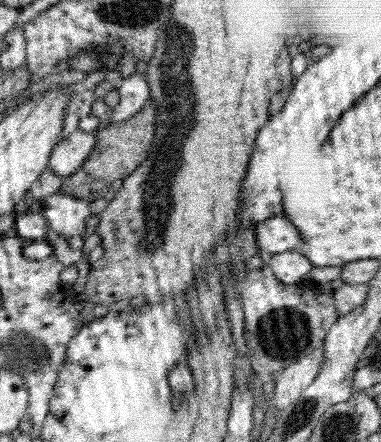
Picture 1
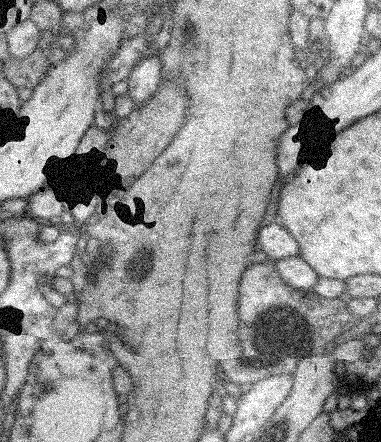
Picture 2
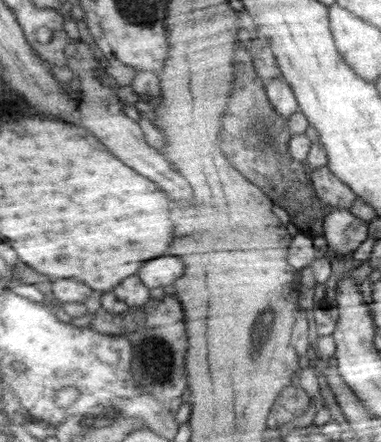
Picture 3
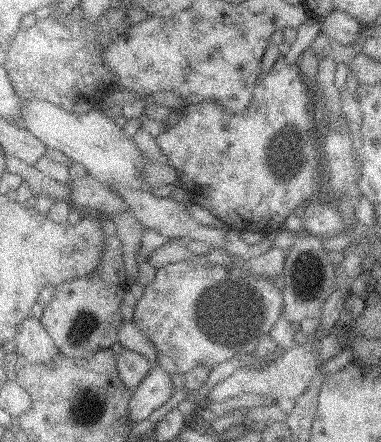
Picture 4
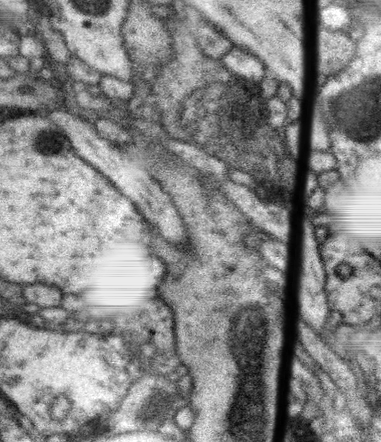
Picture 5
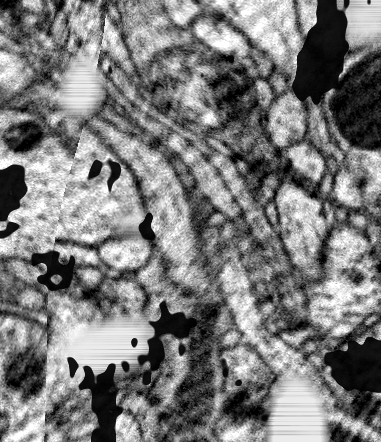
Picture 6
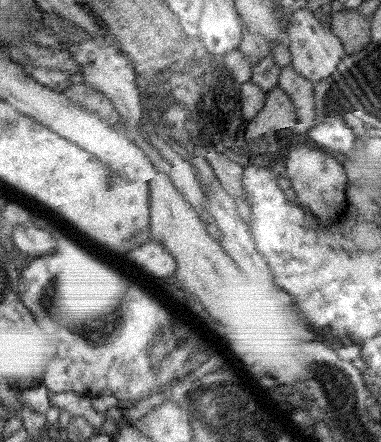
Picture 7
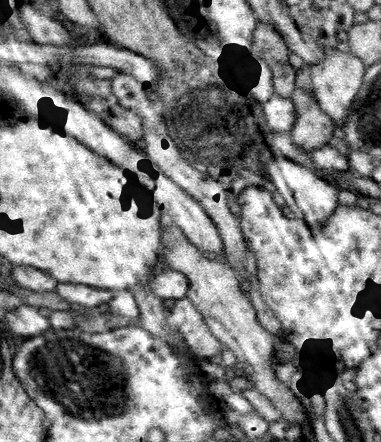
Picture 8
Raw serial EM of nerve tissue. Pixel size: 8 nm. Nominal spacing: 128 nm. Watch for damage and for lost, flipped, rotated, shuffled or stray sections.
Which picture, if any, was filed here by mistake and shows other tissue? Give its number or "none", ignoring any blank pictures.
4

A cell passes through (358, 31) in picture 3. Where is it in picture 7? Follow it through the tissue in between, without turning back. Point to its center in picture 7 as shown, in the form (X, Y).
(316, 53)

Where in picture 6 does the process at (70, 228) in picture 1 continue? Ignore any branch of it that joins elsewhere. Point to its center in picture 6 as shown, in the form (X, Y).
(304, 160)

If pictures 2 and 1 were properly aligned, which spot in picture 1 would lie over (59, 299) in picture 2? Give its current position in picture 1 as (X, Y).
(62, 306)

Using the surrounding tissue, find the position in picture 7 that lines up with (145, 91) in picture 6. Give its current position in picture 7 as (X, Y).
(140, 108)

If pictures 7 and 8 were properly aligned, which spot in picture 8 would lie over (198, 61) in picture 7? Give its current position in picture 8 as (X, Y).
(215, 82)

